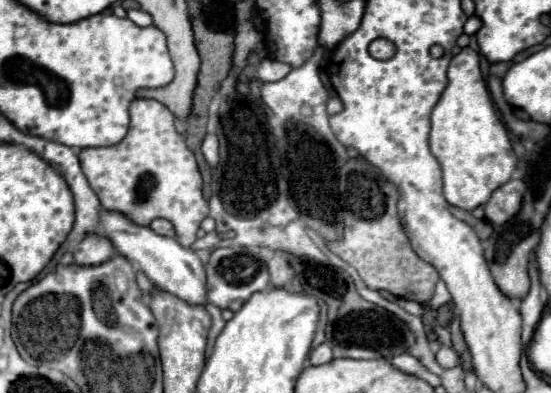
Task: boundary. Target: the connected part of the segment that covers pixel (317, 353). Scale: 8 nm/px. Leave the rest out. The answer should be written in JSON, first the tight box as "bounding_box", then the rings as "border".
{"bounding_box":[308,343,332,365],"border":[[[322,343],[320,347],[316,347],[310,357],[308,357],[308,363],[310,365],[322,365],[322,363],[328,363],[332,359],[332,349],[328,343]]]}

